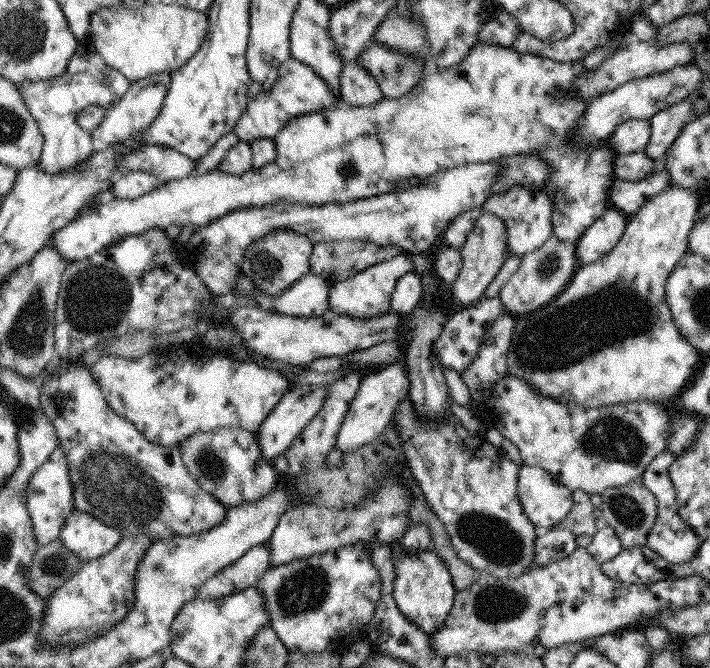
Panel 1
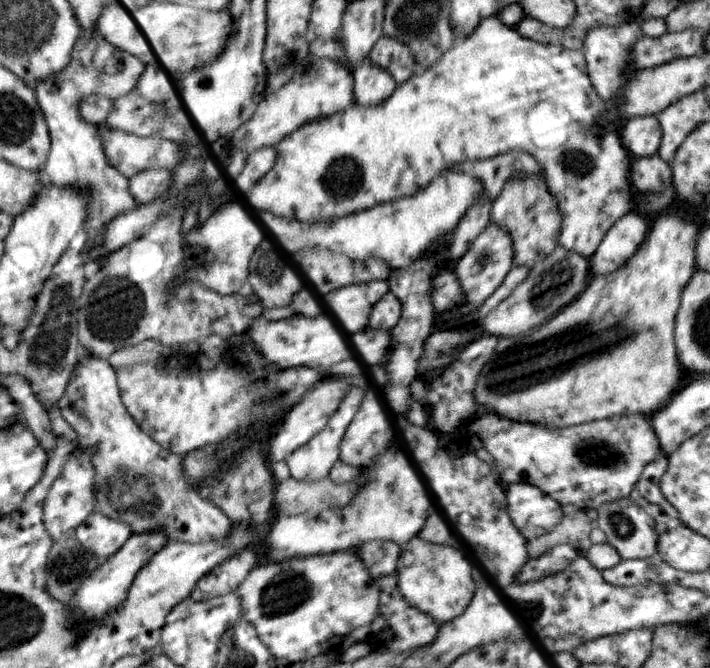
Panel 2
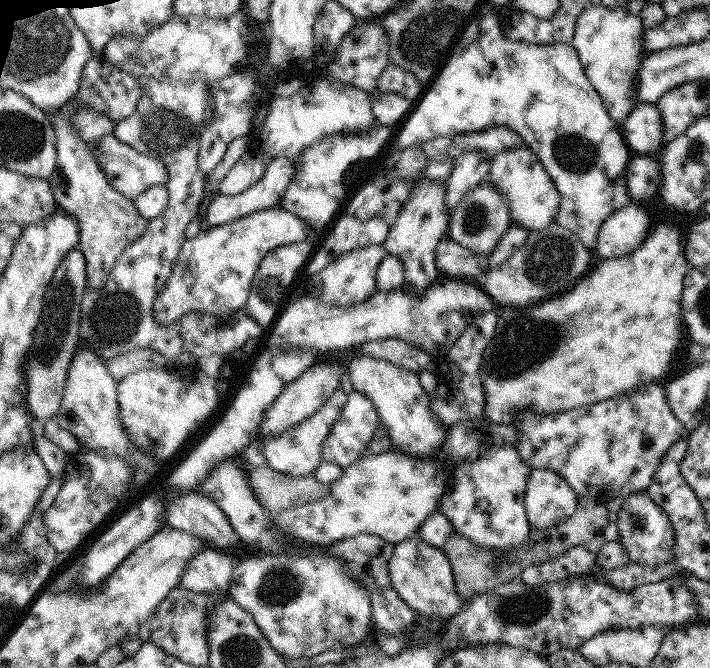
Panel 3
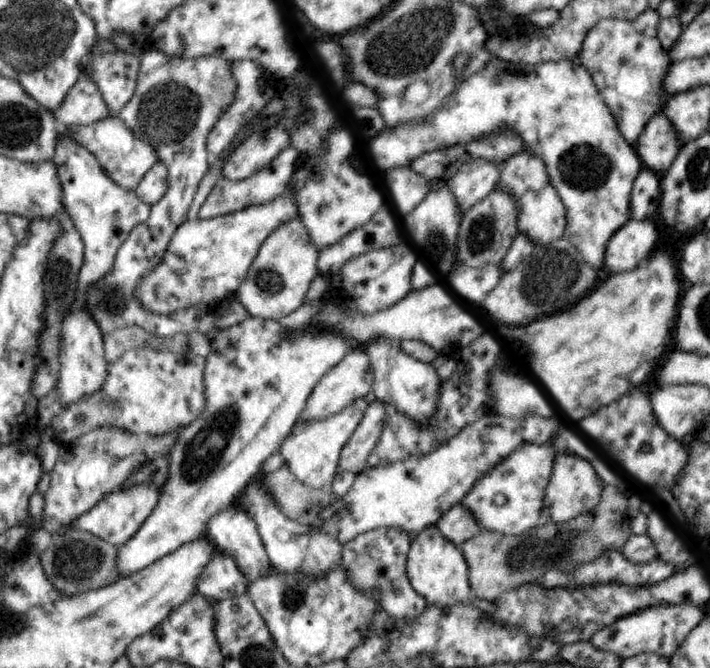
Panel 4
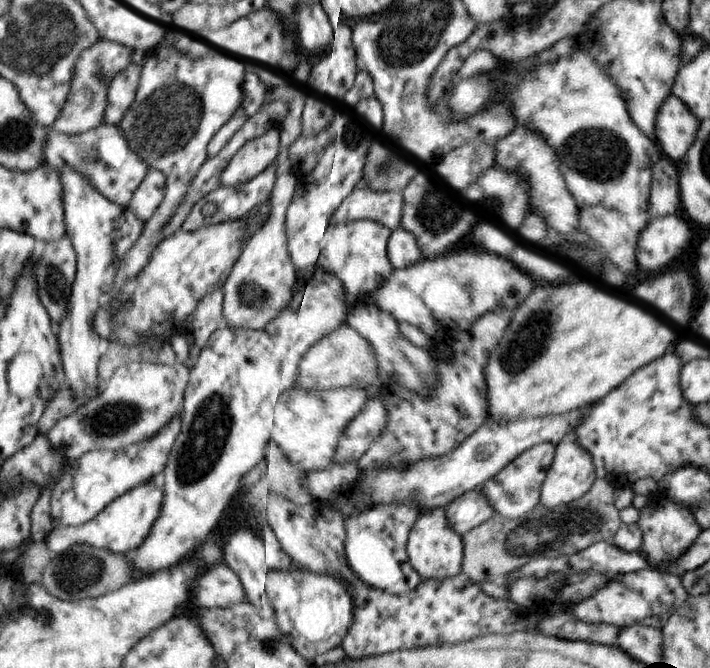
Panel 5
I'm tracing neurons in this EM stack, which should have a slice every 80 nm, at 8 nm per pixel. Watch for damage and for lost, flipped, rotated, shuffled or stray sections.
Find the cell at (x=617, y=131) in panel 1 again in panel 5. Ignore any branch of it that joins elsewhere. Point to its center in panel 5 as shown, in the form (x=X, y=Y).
(x=676, y=125)

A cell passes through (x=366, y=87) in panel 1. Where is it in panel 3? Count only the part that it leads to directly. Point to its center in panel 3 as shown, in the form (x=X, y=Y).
(x=386, y=109)

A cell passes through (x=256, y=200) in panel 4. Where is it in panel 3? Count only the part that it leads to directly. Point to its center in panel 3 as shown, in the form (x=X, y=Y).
(x=224, y=210)

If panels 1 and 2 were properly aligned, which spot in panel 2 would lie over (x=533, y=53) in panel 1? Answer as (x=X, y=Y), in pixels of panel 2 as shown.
(x=535, y=38)

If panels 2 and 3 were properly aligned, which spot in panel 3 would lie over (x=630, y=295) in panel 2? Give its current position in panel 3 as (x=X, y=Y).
(x=630, y=280)

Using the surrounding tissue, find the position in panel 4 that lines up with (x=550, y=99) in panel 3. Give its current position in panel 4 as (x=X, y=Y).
(x=553, y=114)

